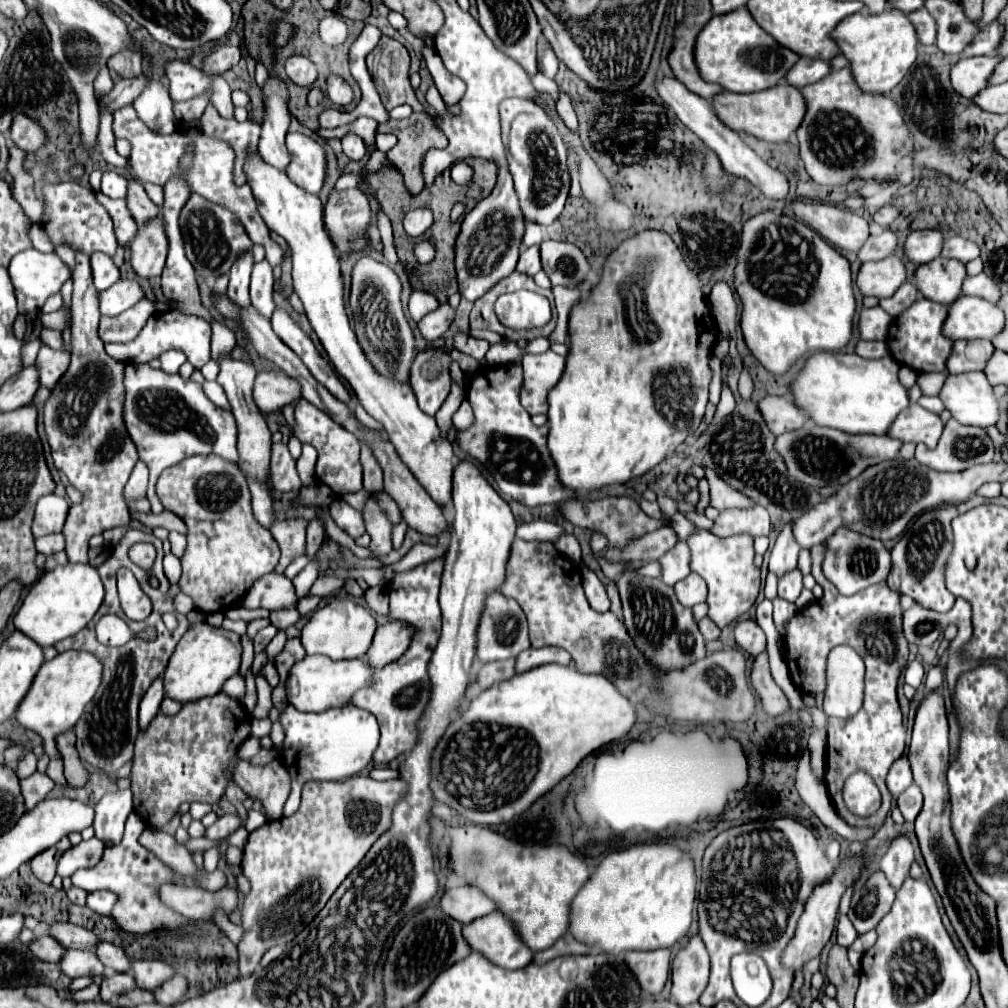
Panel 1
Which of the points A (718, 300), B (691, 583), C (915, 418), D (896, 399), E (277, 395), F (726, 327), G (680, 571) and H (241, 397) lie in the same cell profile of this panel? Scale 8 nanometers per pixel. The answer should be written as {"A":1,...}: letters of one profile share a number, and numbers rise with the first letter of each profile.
{"A":1,"B":2,"C":3,"D":4,"E":5,"F":1,"G":6,"H":7}

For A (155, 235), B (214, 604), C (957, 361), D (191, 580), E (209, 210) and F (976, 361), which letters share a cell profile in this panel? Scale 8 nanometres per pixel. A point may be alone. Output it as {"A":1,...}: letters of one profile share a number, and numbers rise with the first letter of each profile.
{"A":1,"B":2,"C":3,"D":2,"E":4,"F":3}

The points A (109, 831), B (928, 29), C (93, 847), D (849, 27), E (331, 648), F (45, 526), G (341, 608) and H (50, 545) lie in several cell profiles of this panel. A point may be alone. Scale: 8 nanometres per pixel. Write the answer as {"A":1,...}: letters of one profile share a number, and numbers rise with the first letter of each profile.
{"A":1,"B":2,"C":3,"D":4,"E":5,"F":6,"G":5,"H":7}

